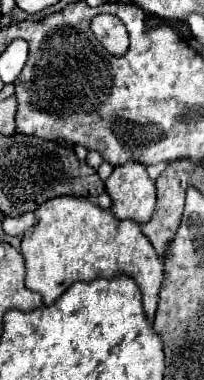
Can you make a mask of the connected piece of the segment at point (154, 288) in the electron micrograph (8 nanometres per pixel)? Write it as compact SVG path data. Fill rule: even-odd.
M55 197L35 209L35 219L37 225L23 235L21 253L27 265L25 285L37 291L45 305L51 305L75 281L93 281L97 277L125 273L139 283L145 313L153 319L165 279L165 263L143 235L139 223L131 219L121 221L111 211L81 197Z

